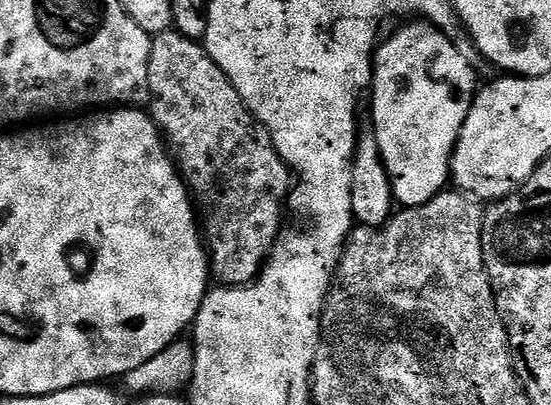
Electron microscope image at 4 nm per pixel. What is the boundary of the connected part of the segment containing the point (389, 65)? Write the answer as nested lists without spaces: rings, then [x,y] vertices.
[[[406,21],[395,35],[379,42],[374,52],[374,124],[372,130],[388,169],[395,200],[403,208],[419,207],[436,197],[451,182],[450,159],[458,134],[468,117],[480,83],[474,80],[476,68],[464,61],[458,44],[440,29],[425,21]]]

